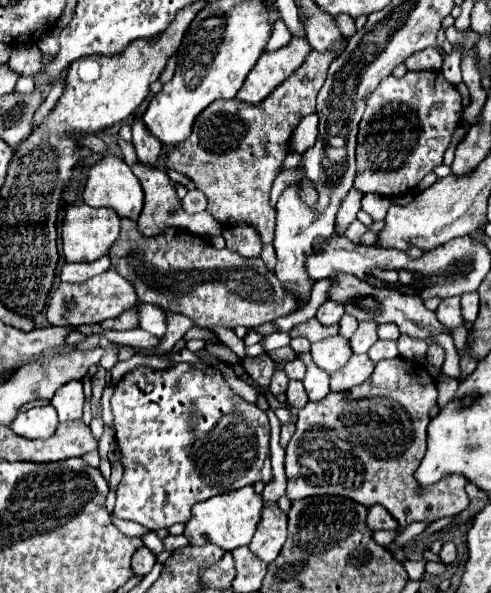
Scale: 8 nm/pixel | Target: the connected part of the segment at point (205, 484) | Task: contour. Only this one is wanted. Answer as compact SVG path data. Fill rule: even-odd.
M196 362L194 364L174 364L166 370L154 370L148 366L140 366L128 374L122 376L122 380L116 386L116 392L112 396L112 414L114 414L114 430L116 430L116 442L122 454L122 466L124 466L124 476L122 482L118 486L116 492L116 506L114 506L114 516L122 518L122 520L132 520L138 522L142 526L146 526L148 530L158 530L158 528L170 528L172 524L178 522L188 522L190 520L190 510L196 502L208 500L212 496L218 494L226 494L232 490L240 490L244 486L256 484L262 480L262 466L264 460L270 456L270 424L268 424L268 416L262 408L258 408L256 404L244 404L244 400L240 396L236 396L228 384L222 380L220 372L214 372L214 368L206 362Z

